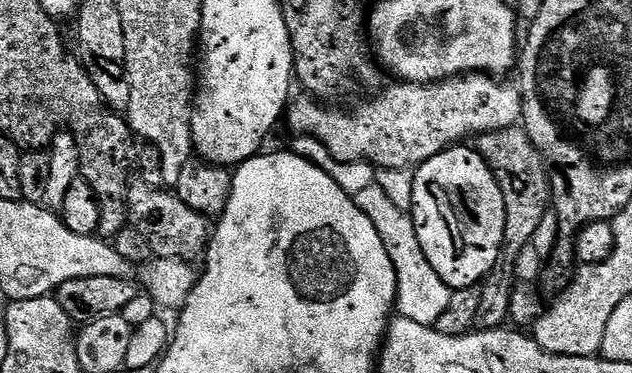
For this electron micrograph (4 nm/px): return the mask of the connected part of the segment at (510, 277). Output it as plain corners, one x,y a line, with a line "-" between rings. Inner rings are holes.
522,127
505,128
502,132
485,132
482,136
474,141
475,151
481,154
481,158
493,170
497,182
501,186
501,192
505,198
505,238
503,239
503,249
498,255
497,262
493,270
482,283
481,305
478,315
476,316
476,329
478,331
498,331
502,329
510,319
512,294
517,287
516,266
517,258
520,257
521,250
529,246
537,234
537,226
549,214
549,209
553,204
553,189
549,175
548,165
545,163
543,156
533,146
533,142
528,138
526,131

